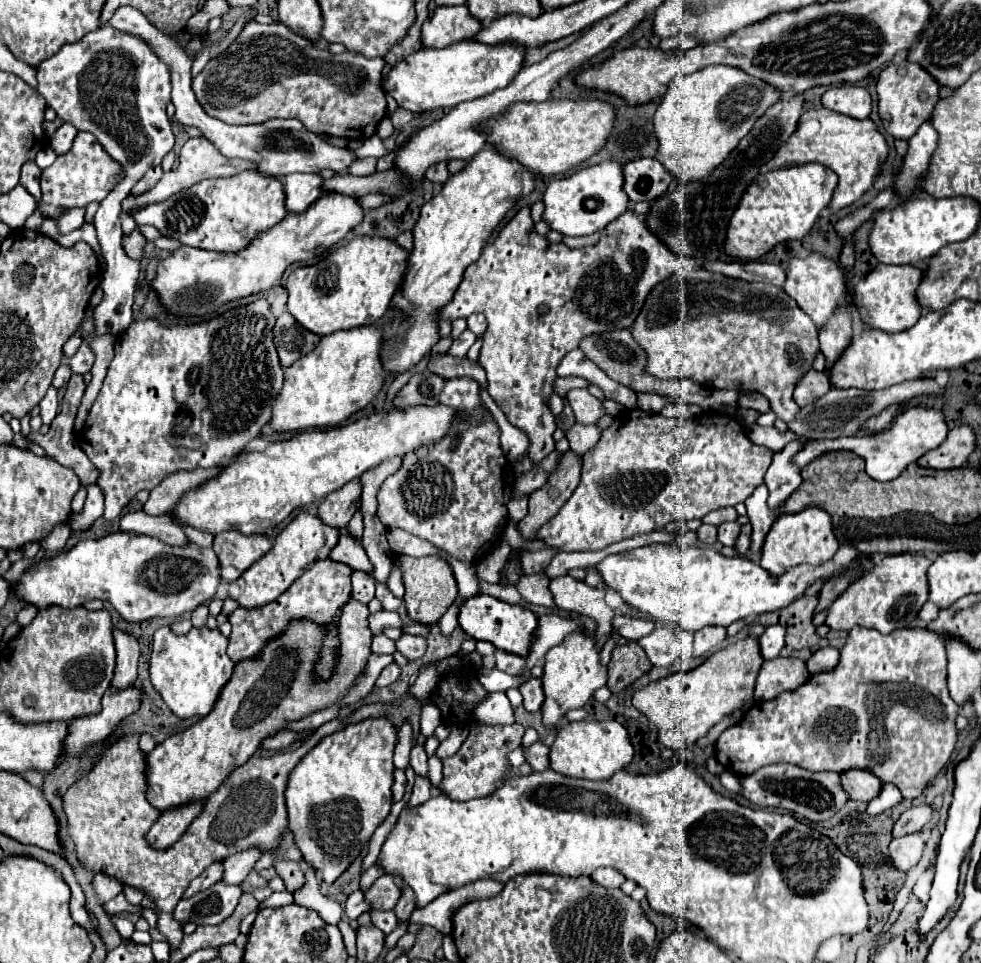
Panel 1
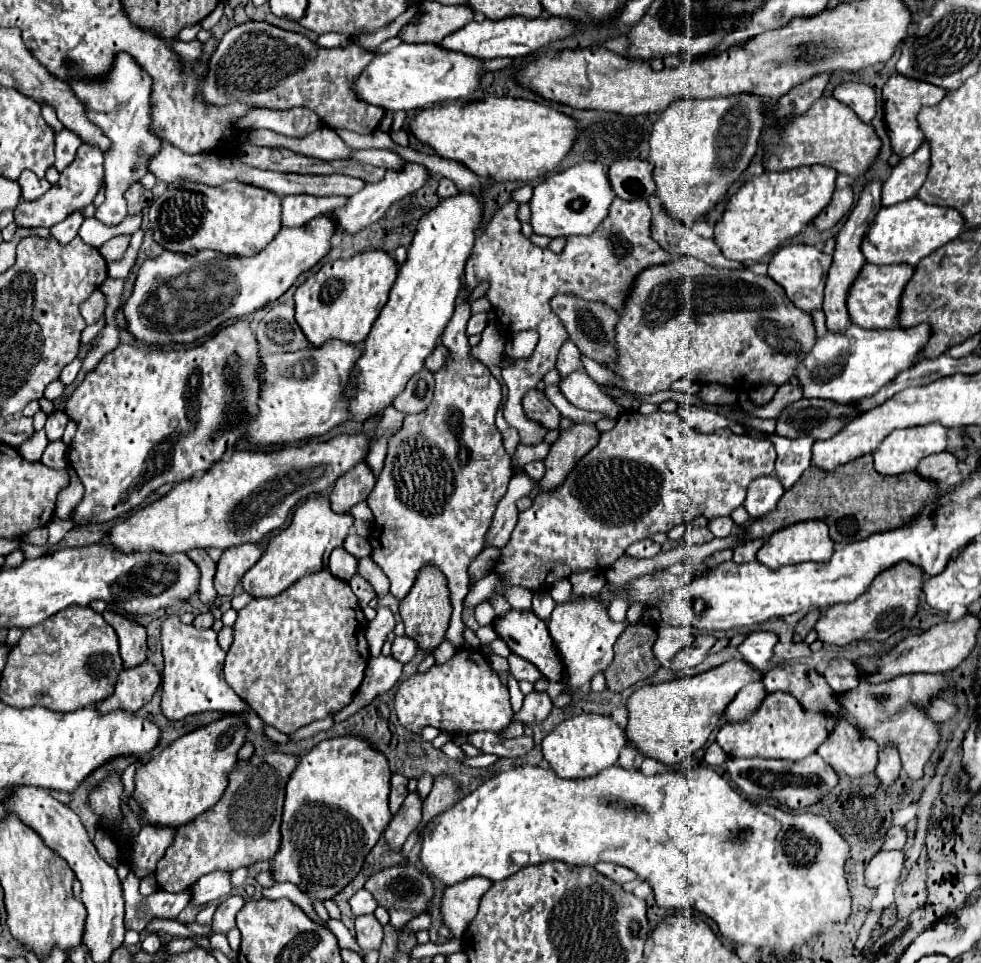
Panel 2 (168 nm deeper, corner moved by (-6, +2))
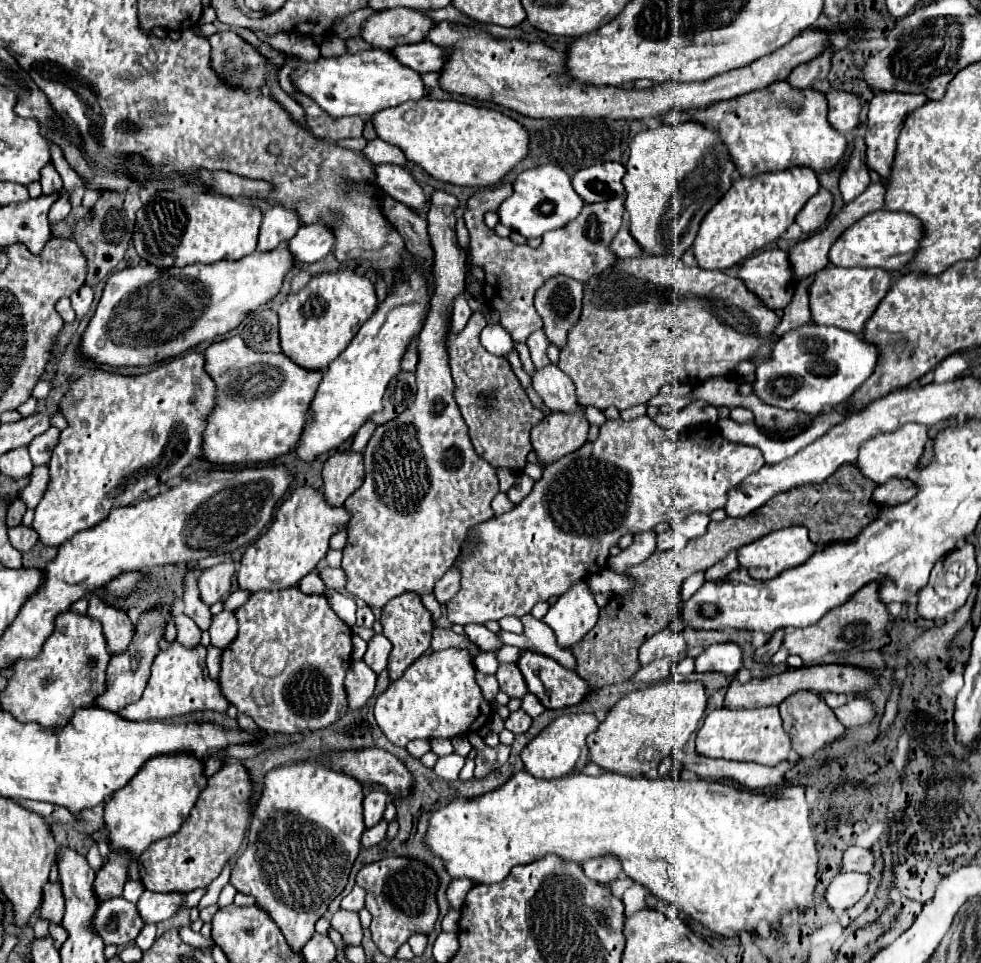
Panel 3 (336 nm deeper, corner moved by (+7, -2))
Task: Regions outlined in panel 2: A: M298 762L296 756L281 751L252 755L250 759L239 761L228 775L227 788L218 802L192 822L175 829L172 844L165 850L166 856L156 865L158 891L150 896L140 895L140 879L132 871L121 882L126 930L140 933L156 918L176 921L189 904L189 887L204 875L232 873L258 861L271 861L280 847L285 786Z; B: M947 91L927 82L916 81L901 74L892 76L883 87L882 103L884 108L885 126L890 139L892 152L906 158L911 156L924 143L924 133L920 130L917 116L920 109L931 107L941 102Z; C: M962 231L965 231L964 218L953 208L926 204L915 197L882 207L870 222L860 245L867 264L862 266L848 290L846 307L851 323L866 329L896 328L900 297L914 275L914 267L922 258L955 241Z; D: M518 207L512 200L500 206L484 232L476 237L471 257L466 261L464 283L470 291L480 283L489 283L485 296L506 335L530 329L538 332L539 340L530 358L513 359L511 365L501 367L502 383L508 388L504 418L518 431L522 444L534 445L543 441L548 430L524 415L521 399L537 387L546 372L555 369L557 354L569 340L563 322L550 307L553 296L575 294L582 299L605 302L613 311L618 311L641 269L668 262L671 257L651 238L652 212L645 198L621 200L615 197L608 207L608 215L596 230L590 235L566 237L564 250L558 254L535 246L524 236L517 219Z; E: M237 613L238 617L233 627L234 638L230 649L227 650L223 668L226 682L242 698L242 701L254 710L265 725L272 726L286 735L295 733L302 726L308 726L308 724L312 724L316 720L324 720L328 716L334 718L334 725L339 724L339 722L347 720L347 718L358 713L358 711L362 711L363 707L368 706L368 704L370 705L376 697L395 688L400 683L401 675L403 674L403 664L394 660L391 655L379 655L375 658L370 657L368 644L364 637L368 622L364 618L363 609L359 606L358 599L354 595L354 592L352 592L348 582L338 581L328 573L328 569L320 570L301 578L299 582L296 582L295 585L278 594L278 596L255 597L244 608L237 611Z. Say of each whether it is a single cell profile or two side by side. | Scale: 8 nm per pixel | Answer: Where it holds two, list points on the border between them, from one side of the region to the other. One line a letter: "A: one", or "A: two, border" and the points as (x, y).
A: two, border (159, 888), (173, 892), (188, 890)
B: one
C: two, border (867, 263), (877, 265), (902, 263), (913, 267)
D: one
E: two, border (370, 657), (364, 668), (361, 682), (351, 701), (332, 716)

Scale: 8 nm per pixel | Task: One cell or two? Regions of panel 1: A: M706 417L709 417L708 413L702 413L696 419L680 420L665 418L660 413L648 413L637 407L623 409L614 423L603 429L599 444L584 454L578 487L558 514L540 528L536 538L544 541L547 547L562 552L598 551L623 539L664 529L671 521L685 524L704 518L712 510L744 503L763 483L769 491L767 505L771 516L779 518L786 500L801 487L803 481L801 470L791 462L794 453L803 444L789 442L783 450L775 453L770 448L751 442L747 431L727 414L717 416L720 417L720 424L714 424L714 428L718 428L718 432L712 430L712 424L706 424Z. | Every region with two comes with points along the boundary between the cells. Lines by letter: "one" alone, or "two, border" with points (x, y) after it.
A: two, border (774, 452), (772, 460), (763, 475), (764, 482)

